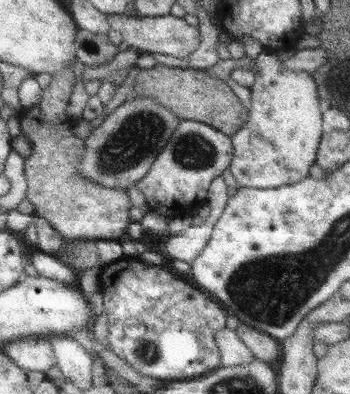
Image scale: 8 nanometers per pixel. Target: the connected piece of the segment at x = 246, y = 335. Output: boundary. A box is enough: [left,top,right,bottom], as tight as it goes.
[235,322,279,363]

